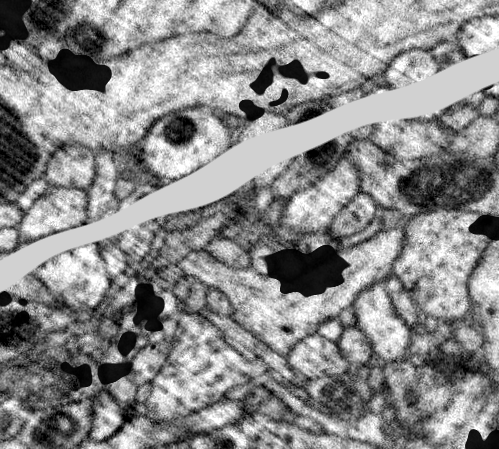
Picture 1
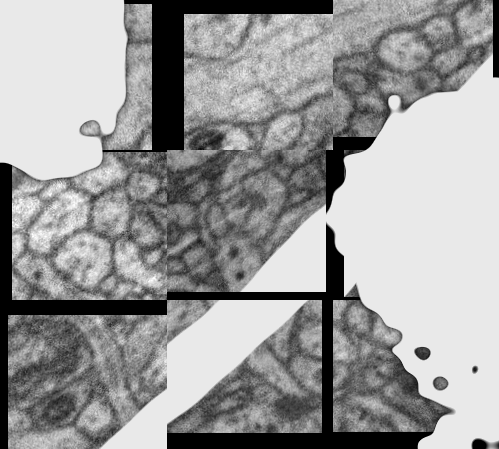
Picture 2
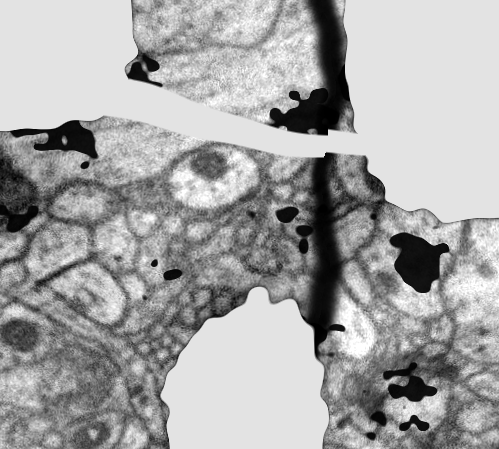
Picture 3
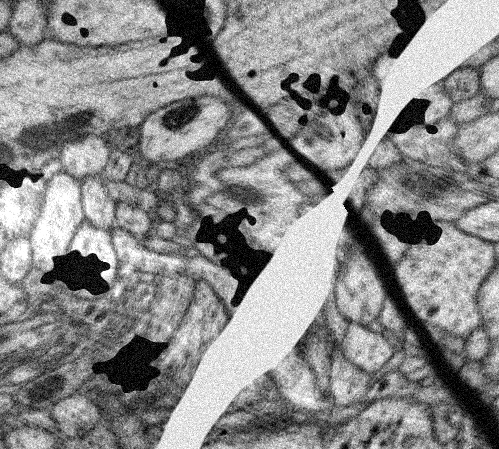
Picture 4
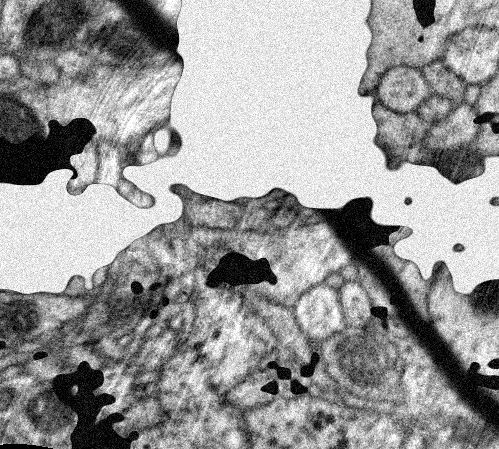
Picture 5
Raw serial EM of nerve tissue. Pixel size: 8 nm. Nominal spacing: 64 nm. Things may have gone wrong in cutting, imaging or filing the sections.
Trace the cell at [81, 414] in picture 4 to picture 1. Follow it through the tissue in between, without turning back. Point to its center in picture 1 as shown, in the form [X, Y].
[106, 415]

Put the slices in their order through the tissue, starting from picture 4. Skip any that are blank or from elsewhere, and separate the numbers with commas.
4, 2, 3, 1, 5

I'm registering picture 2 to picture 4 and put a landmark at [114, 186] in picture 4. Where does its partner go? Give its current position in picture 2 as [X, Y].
[136, 204]

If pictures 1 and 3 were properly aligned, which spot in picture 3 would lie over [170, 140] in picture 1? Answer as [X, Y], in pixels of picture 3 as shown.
[195, 173]

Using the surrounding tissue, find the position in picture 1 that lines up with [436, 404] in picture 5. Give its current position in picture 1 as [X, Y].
[419, 443]

